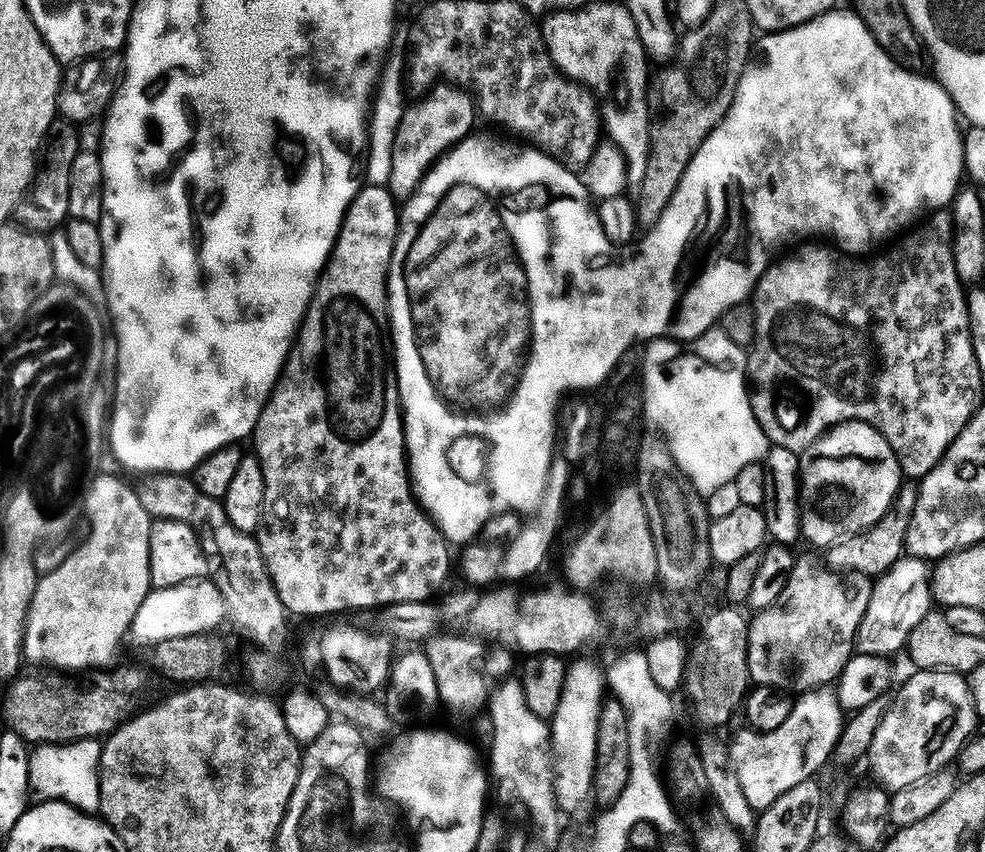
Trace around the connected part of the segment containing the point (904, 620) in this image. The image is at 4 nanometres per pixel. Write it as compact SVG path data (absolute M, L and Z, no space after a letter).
M916 557L900 558L875 584L877 586L872 596L869 595L855 647L857 655L888 658L890 654L903 651L912 631L933 611L930 570L925 561Z

